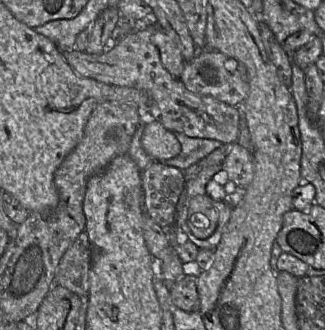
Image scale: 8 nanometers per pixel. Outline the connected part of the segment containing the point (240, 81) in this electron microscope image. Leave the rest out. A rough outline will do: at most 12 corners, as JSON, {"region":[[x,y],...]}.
{"region":[[215,50],[185,62],[189,91],[231,106],[249,84],[237,61]]}

